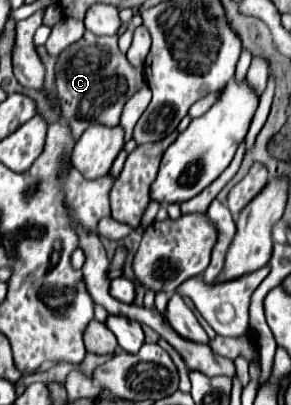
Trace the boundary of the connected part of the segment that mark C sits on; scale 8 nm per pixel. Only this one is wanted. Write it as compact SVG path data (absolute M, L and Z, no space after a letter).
M84 32L82 40L70 44L64 52L58 54L56 64L56 96L60 102L62 118L68 122L72 136L78 140L86 128L92 124L116 126L120 114L130 96L146 86L144 72L130 66L126 56L118 50L118 36L94 36Z

